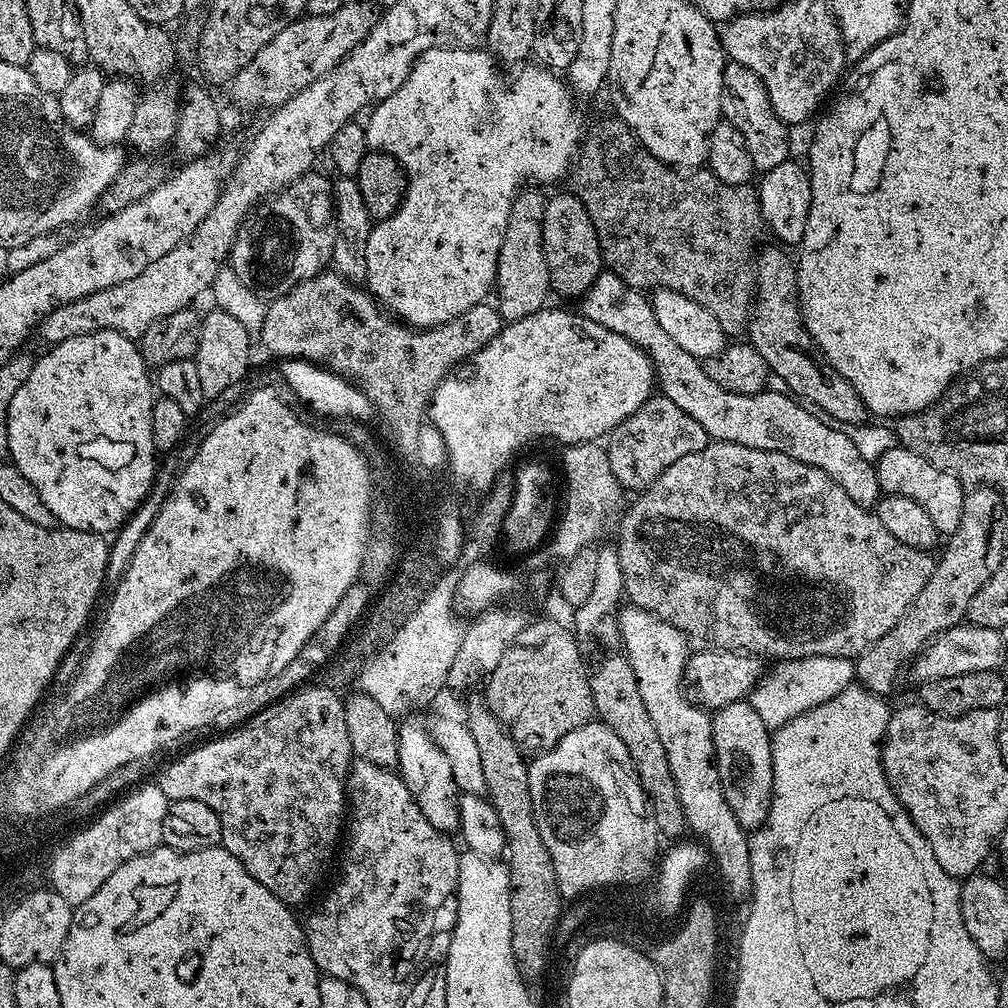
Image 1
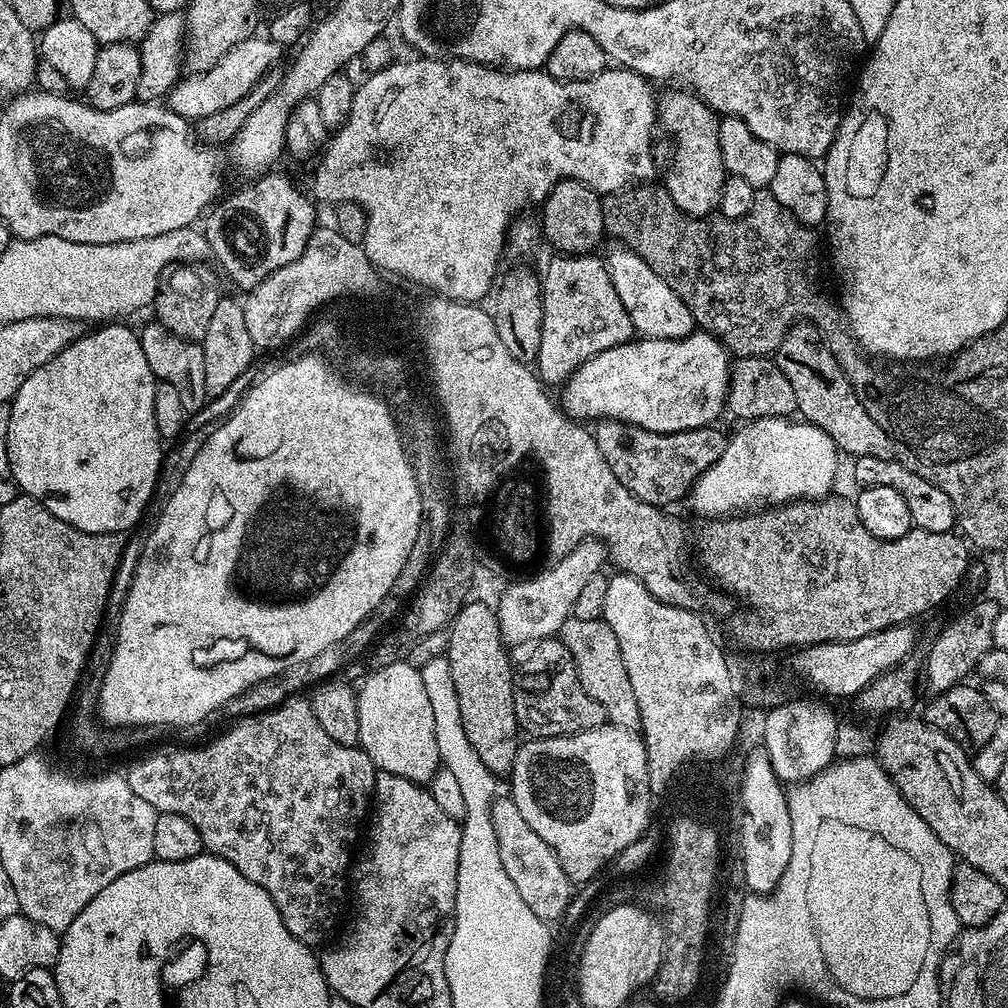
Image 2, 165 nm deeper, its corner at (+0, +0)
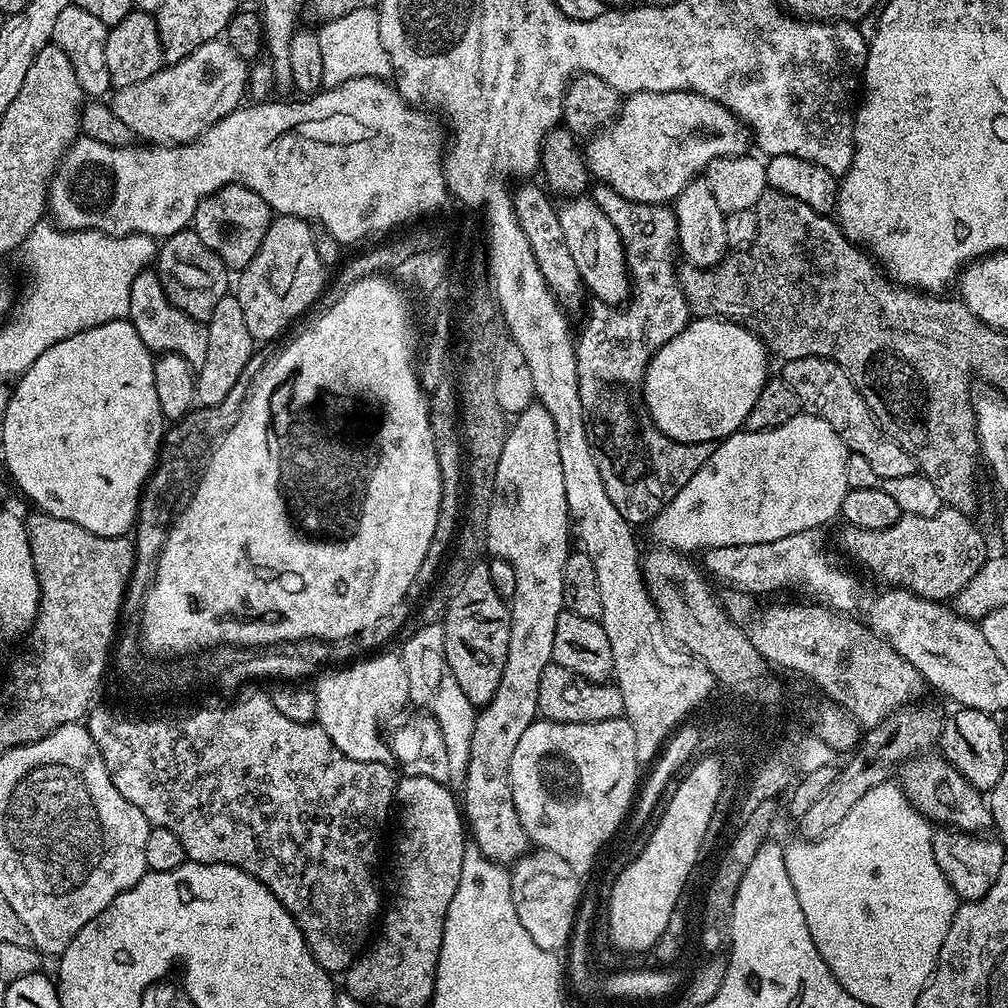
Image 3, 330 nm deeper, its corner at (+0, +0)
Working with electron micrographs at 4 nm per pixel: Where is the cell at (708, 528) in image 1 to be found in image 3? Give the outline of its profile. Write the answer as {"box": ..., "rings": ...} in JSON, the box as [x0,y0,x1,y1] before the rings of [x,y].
{"box":[840,507,990,602],"rings":[[[945,507],[938,514],[934,514],[930,518],[922,518],[921,516],[905,516],[901,515],[898,522],[894,522],[894,526],[890,526],[886,530],[862,530],[861,528],[854,528],[851,526],[844,526],[840,532],[840,544],[857,560],[860,564],[865,564],[874,575],[880,580],[885,580],[885,585],[895,586],[897,588],[904,588],[908,592],[912,592],[916,596],[921,596],[927,600],[934,600],[937,602],[948,602],[960,593],[962,586],[966,586],[966,582],[970,582],[970,578],[974,578],[974,574],[978,574],[978,570],[988,559],[990,549],[984,545],[984,536],[976,529],[976,524],[972,521],[973,517],[967,512],[959,512],[956,508]]]}

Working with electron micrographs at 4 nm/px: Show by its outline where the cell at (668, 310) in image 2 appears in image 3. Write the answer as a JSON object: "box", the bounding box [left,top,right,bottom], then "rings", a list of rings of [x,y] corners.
{"box":[556,195,630,306],"rings":[[[591,195],[573,196],[565,199],[556,209],[558,222],[562,222],[563,242],[574,257],[574,262],[578,265],[578,274],[584,280],[585,289],[589,293],[596,295],[595,299],[601,304],[620,306],[629,299],[630,296],[630,269],[628,267],[628,257],[622,238],[610,222],[610,218],[601,208],[596,205]]]}

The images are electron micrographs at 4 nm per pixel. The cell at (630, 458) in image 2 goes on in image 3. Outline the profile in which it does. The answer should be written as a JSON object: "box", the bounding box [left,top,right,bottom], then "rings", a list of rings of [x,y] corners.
{"box":[574,183,716,525],"rings":[[[597,183],[591,189],[590,195],[596,205],[614,222],[618,234],[622,238],[628,267],[634,287],[630,292],[630,299],[623,306],[593,303],[588,317],[584,320],[584,329],[578,332],[574,343],[576,345],[576,365],[578,366],[578,394],[582,398],[582,410],[588,437],[592,449],[596,451],[598,470],[602,474],[602,482],[606,486],[606,494],[610,494],[610,502],[618,509],[618,514],[626,518],[629,524],[647,525],[662,509],[669,504],[698,474],[702,462],[714,454],[716,444],[687,444],[670,438],[652,421],[648,408],[644,404],[644,369],[654,358],[654,354],[670,338],[674,338],[688,325],[690,313],[686,294],[680,285],[680,274],[676,256],[676,214],[668,204],[647,204],[634,202],[630,198],[622,198],[612,188]]]}

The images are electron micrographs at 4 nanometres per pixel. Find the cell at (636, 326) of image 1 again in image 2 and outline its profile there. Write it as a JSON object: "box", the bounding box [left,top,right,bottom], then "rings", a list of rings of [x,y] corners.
{"box":[534,255,633,385],"rings":[[[553,255],[553,260],[545,266],[540,276],[540,294],[542,296],[542,342],[538,346],[538,354],[534,361],[535,371],[545,385],[563,385],[582,366],[584,360],[589,360],[602,350],[610,350],[618,342],[618,338],[628,338],[633,335],[630,314],[626,314],[626,306],[618,299],[614,290],[614,282],[610,282],[608,265],[599,255],[586,256]]]}

